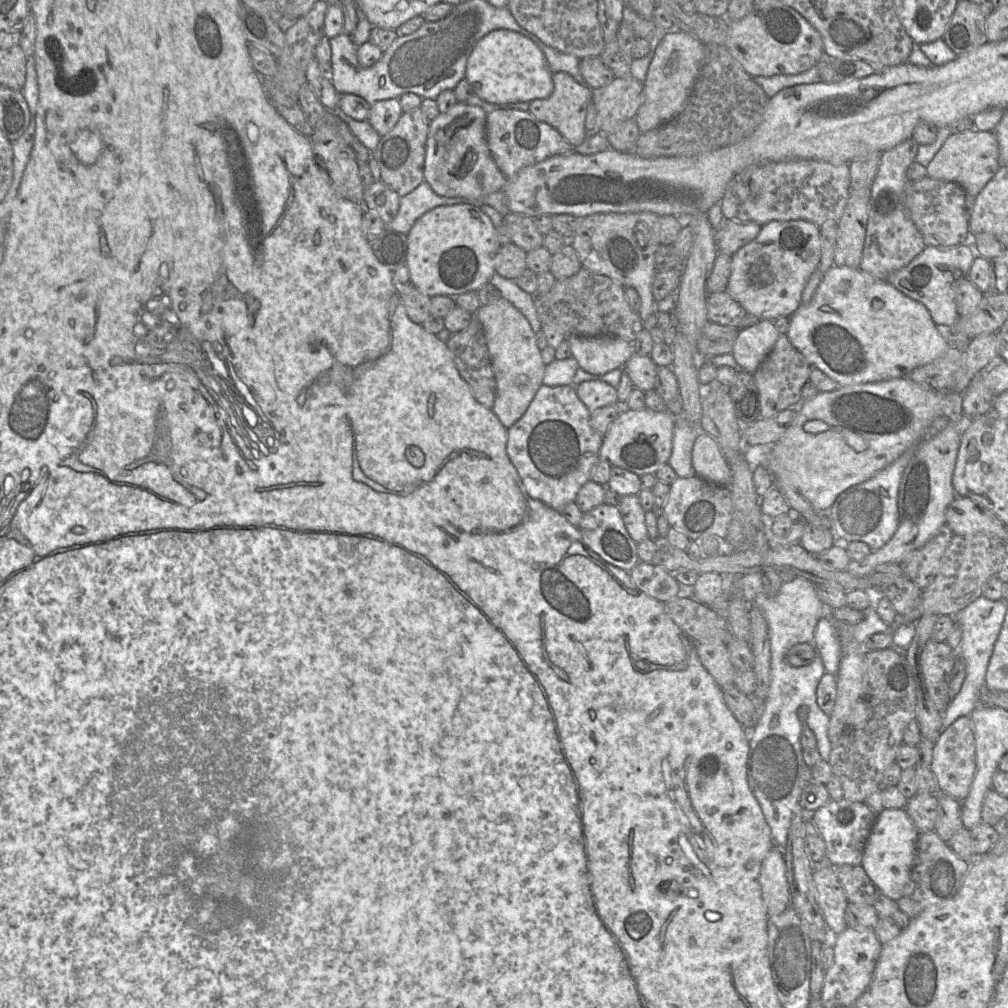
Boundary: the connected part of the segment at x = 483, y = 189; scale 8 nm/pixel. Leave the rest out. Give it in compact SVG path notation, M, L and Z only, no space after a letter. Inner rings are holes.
M457 102L447 112L440 113L429 125L424 163L424 180L439 196L483 200L487 195L503 190L508 179L497 167L486 140L487 113L480 106Z

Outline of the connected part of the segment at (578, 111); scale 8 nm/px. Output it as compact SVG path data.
M566 72L552 73L554 90L550 97L530 102L529 112L539 121L554 127L573 147L586 138L585 121L589 105L592 103L592 89L580 85Z

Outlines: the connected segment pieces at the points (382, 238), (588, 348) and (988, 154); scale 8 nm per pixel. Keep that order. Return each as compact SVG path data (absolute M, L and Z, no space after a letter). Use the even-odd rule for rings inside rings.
M385 228L380 236L371 243L371 248L378 261L392 272L406 265L408 252L406 234Z
M573 335L566 339L579 367L592 375L604 375L623 368L634 354L633 343L614 336Z
M974 128L963 132L953 131L926 166L926 170L927 176L955 182L966 194L976 197L1000 166L999 145L994 131L979 131Z

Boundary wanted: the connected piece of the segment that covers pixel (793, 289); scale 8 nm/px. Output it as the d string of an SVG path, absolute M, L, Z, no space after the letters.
M772 220L761 226L757 237L731 257L731 274L726 287L746 311L760 320L790 317L801 305L803 289L817 269L821 255L820 229L807 220Z

